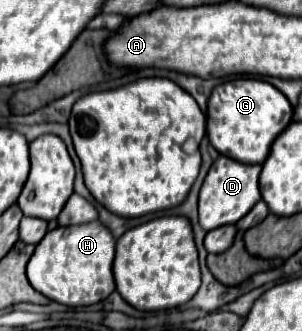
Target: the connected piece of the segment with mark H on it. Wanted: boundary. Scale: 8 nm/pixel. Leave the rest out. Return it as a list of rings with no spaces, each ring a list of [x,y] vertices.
[[[92,221],[88,225],[56,227],[48,231],[48,235],[44,235],[44,239],[36,245],[36,251],[28,263],[28,281],[50,301],[68,307],[100,303],[114,291],[114,247],[116,239],[100,221]]]

